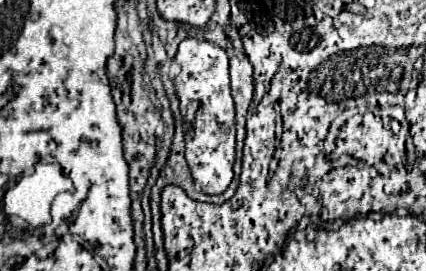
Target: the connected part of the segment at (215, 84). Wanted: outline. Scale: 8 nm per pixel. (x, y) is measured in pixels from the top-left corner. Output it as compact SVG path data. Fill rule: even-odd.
M188 37L178 45L174 61L180 65L178 77L174 77L176 95L180 99L180 111L186 111L188 103L200 101L194 119L186 125L186 163L190 167L194 183L206 195L224 193L232 181L234 165L234 143L236 143L236 123L234 123L234 103L230 95L230 75L226 53L204 39ZM184 89L184 91L182 91Z

